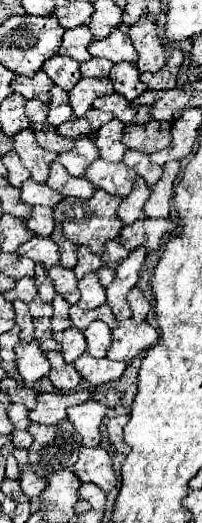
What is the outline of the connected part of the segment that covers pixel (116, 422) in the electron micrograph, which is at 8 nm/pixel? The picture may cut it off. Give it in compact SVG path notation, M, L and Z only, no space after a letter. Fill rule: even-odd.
M117 416L117 418L111 418L109 424L107 424L107 434L109 434L109 440L113 442L113 446L121 452L121 454L129 454L131 448L123 442L123 426L129 422L129 416Z

